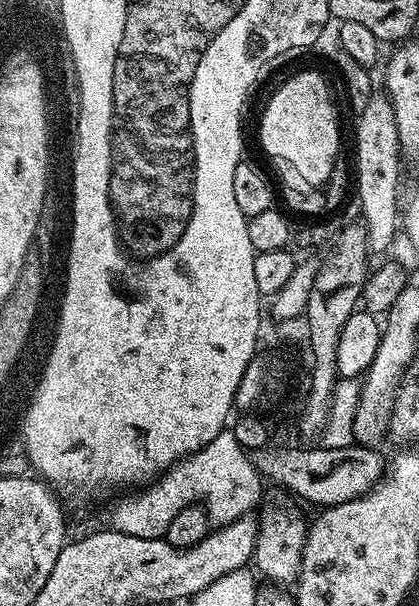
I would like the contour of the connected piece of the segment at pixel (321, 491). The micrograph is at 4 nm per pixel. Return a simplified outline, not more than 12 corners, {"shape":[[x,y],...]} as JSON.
{"shape":[[375,447],[250,452],[264,480],[316,508],[366,495],[385,474]]}

